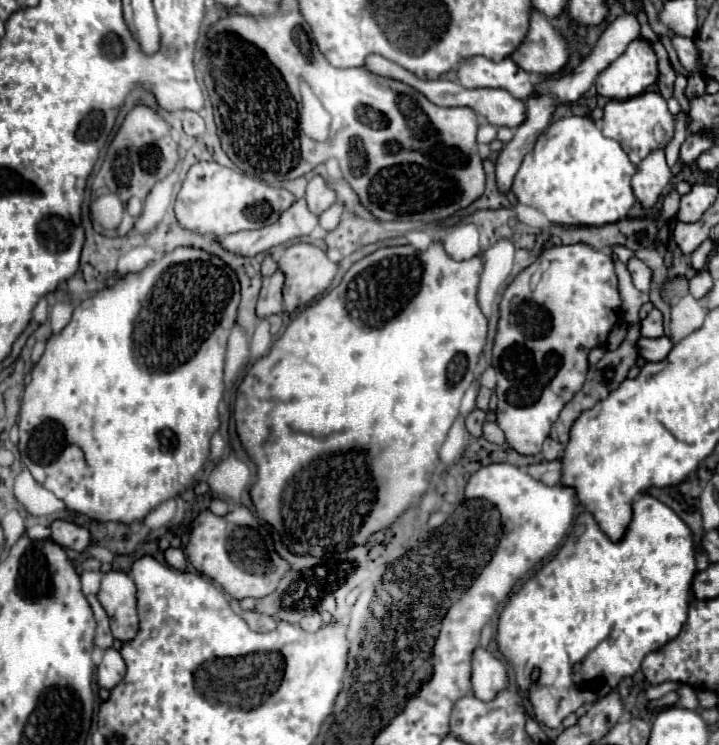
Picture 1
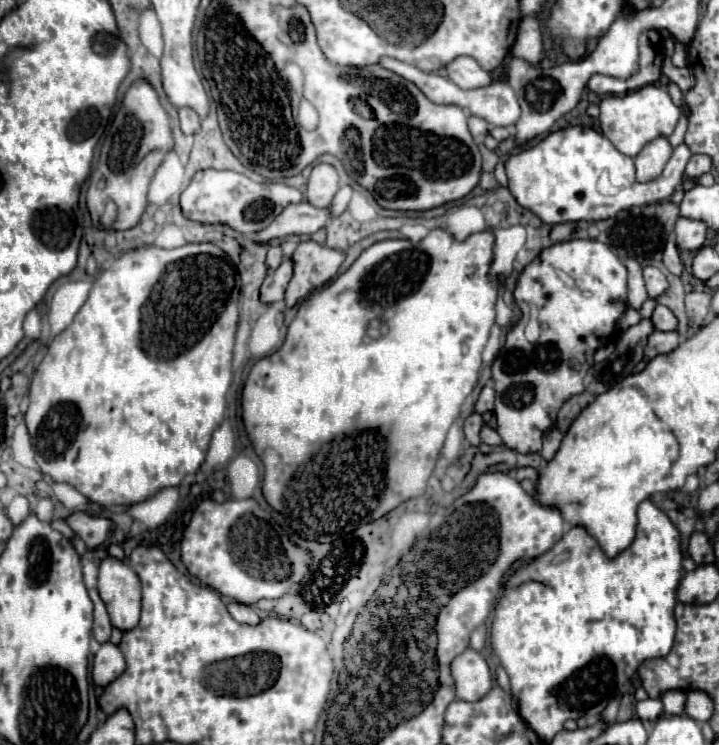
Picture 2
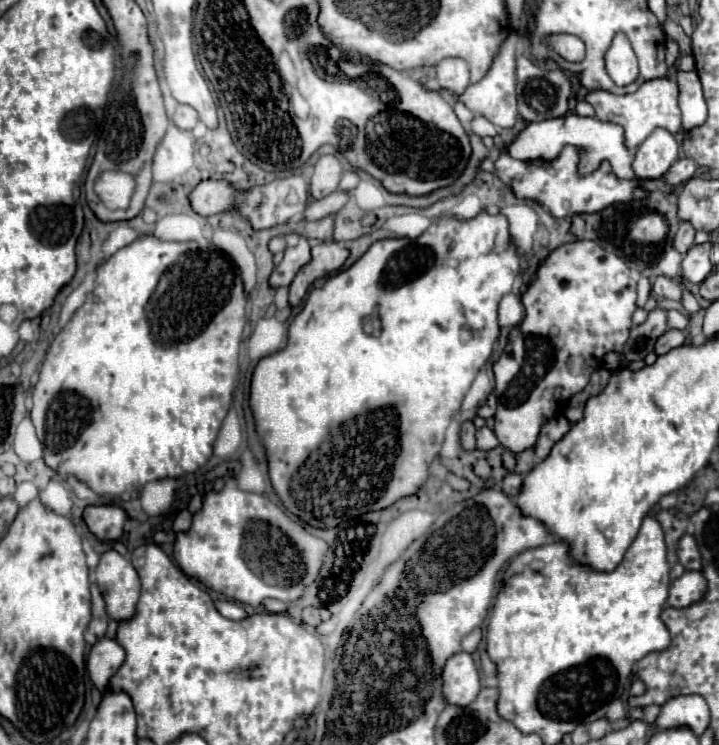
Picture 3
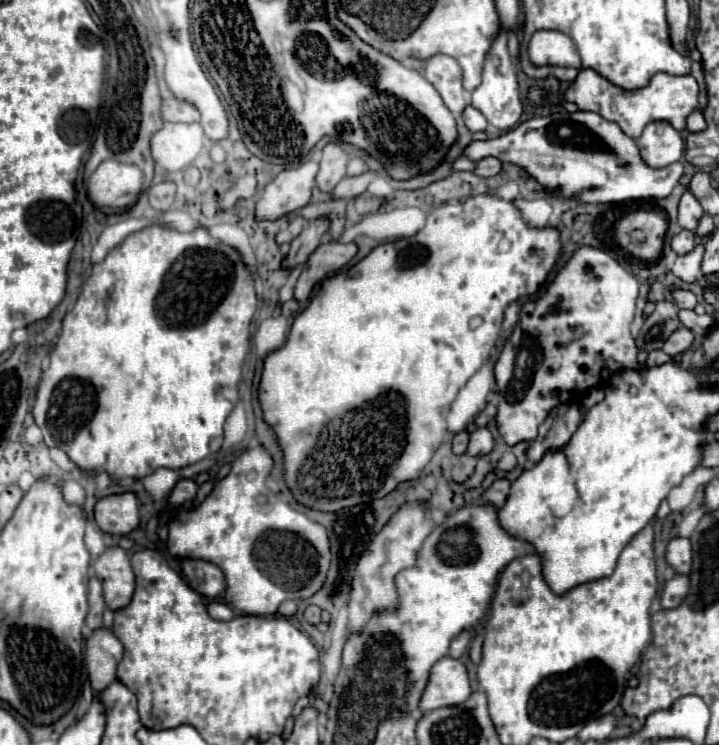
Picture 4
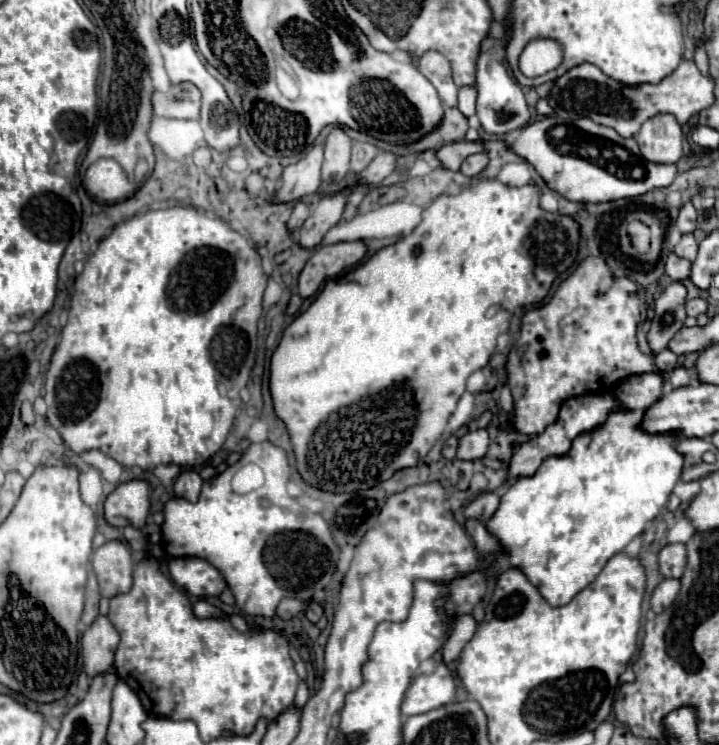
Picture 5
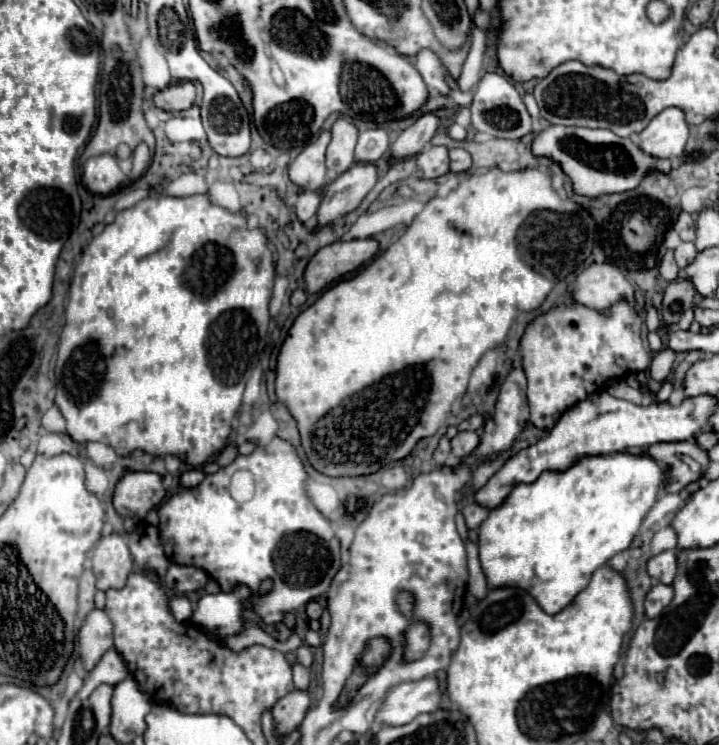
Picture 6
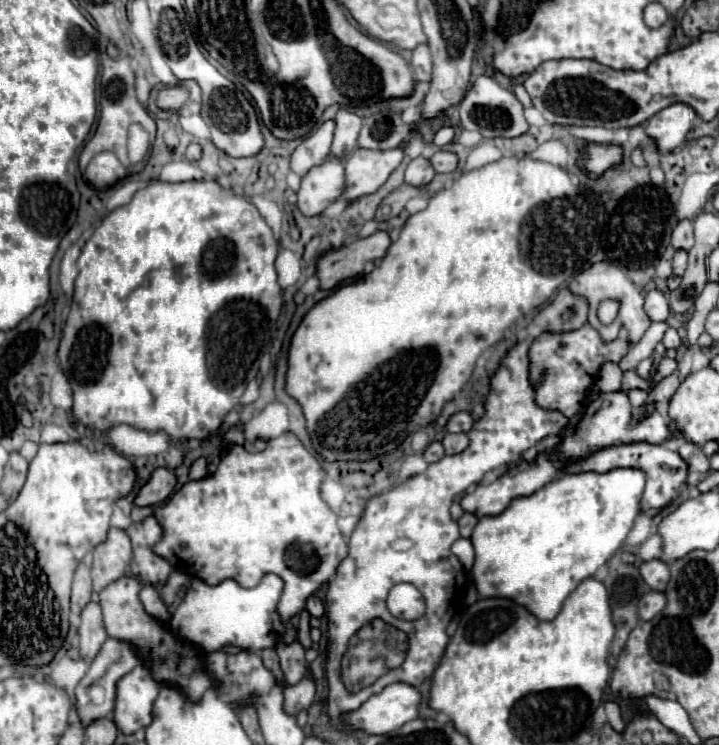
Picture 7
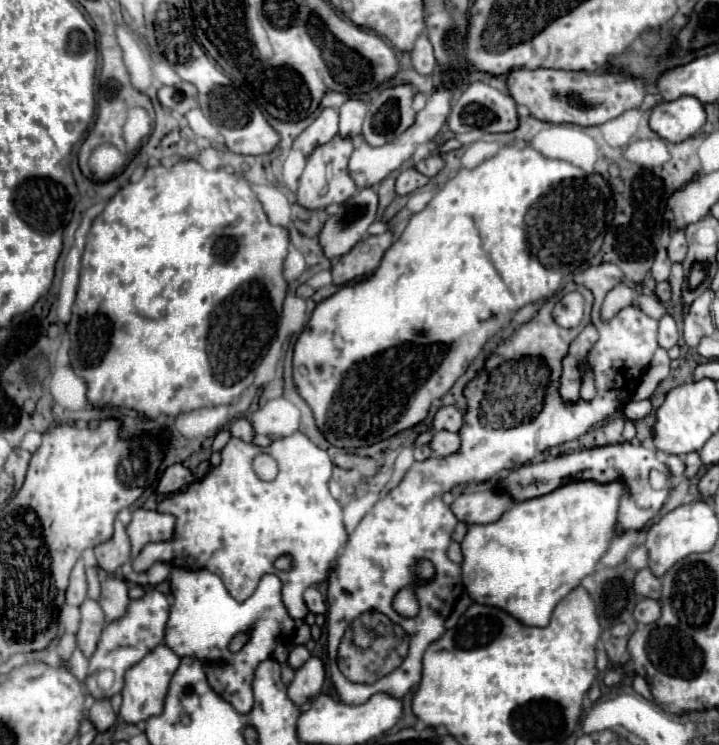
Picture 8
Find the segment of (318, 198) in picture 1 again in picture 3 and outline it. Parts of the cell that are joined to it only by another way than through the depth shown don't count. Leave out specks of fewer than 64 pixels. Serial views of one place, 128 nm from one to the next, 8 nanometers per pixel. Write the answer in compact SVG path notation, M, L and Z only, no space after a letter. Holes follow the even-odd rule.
M332 154L320 156L314 166L314 174L312 174L312 182L310 182L312 196L318 200L318 198L324 198L330 192L334 192L338 188L340 176L342 176L340 160Z

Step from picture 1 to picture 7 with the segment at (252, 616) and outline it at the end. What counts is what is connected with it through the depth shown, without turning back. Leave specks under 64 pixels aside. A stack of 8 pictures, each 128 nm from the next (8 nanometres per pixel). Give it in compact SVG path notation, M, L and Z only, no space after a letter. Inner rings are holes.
M142 586L140 600L142 600L142 604L144 604L144 608L146 608L146 612L150 616L154 616L158 620L164 620L164 622L170 618L170 612L164 606L164 602L160 600L160 596L158 596L158 592L156 592L154 586Z

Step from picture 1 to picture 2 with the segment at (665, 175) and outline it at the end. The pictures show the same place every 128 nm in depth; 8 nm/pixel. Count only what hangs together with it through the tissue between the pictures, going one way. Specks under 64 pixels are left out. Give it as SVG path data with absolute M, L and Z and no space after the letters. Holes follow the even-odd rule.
M658 136L652 142L648 142L634 158L638 182L648 182L652 178L658 178L666 166L666 160L670 160L672 156L672 150L674 150L672 144L664 136Z

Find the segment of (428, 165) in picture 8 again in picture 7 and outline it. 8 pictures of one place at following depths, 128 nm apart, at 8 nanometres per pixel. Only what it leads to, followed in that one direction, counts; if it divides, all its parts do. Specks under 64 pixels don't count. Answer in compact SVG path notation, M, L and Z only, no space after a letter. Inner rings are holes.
M438 150L432 158L430 158L430 164L434 168L434 172L452 172L458 164L458 158L456 154L452 152L446 152L446 150Z

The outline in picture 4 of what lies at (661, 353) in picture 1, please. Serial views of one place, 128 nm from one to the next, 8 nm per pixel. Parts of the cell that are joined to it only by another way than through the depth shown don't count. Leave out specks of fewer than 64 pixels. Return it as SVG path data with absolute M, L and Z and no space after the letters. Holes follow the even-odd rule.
M682 326L682 328L678 328L678 330L664 342L662 350L664 350L666 354L670 354L670 356L676 356L676 354L686 352L686 350L692 346L692 342L694 342L694 332Z

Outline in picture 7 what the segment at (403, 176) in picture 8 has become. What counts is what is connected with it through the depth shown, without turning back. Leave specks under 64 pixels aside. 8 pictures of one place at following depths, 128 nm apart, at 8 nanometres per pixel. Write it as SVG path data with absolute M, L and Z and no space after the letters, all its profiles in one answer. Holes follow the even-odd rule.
M414 158L404 174L404 182L416 188L424 188L426 184L430 184L430 180L434 178L434 170L430 166L430 162L426 158Z

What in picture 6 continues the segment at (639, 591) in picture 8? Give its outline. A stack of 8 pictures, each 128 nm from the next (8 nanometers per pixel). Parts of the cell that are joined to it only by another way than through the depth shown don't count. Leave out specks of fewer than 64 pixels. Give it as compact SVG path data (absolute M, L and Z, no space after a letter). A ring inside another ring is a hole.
M668 550L658 556L652 556L648 560L648 574L662 584L672 584L676 574L676 552Z

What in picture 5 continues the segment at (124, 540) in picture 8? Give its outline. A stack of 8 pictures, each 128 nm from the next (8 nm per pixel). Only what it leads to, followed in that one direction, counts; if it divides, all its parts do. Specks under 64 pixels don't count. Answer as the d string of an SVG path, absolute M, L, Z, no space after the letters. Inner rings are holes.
M112 540L102 544L92 554L92 568L100 584L100 594L112 598L116 594L128 592L132 586L132 554L130 548Z

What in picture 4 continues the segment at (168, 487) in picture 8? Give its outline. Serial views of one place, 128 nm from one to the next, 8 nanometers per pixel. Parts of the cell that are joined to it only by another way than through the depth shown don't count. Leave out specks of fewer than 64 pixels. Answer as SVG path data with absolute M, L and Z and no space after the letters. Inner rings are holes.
M124 492L98 500L94 508L94 518L96 524L108 534L130 534L140 524L136 494Z

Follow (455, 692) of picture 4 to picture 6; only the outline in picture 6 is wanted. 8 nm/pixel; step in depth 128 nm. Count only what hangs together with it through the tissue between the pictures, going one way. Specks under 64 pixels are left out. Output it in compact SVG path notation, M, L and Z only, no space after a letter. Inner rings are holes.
M434 678L402 682L394 686L374 712L376 724L404 726L422 712L434 712L440 704L440 690Z

